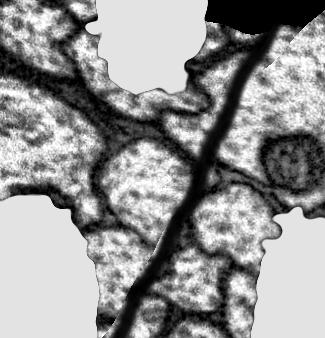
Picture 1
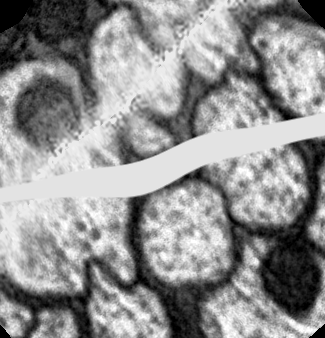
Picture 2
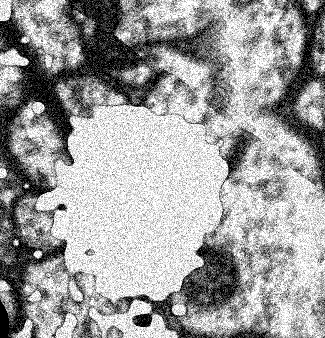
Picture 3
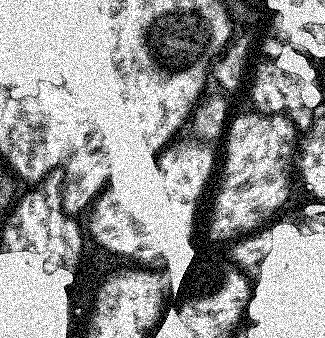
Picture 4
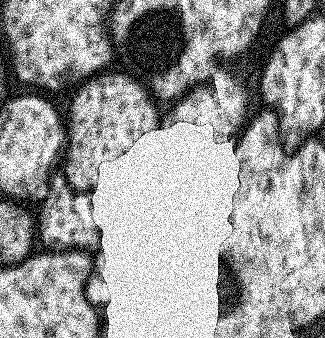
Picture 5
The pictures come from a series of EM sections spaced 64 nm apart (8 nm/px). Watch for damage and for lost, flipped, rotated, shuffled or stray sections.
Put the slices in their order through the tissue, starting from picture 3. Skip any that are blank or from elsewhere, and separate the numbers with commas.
3, 2, 4, 5, 1

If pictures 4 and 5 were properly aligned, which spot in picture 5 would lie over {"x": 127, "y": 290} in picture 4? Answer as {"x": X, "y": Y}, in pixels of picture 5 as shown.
{"x": 232, "y": 33}

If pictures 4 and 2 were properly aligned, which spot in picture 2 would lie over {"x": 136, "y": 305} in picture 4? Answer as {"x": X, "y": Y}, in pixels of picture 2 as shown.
{"x": 231, "y": 318}

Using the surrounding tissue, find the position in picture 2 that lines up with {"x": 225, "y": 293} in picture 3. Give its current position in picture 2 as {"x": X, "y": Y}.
{"x": 22, "y": 112}

